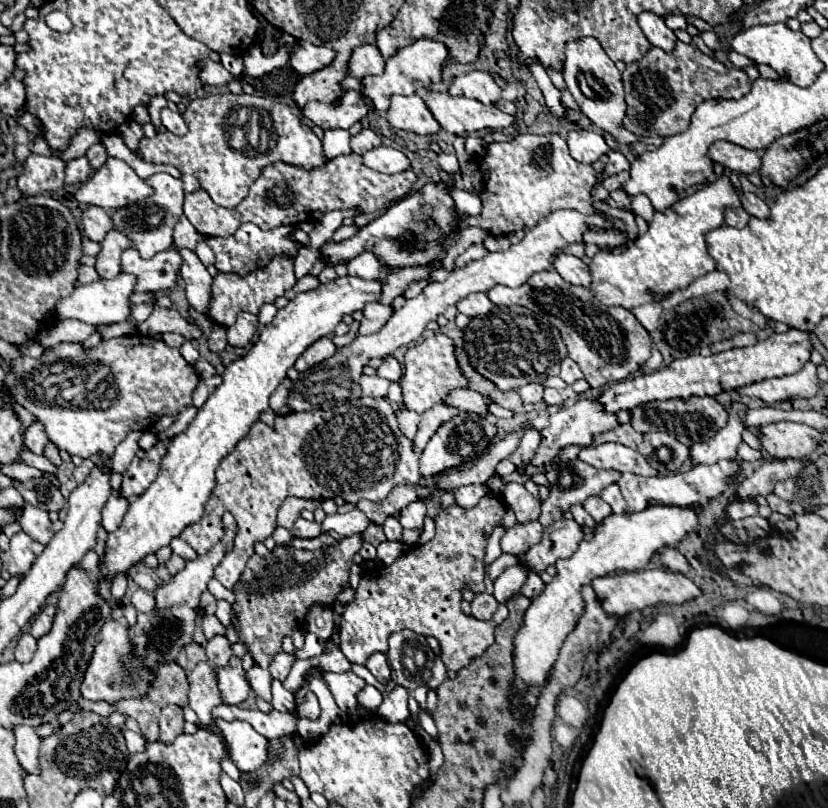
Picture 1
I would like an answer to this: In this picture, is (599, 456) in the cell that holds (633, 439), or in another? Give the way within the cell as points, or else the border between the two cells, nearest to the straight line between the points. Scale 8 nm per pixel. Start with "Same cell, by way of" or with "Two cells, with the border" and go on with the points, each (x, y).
Two cells, with the border (589, 447), (594, 448), (604, 443), (614, 442), (636, 450)

